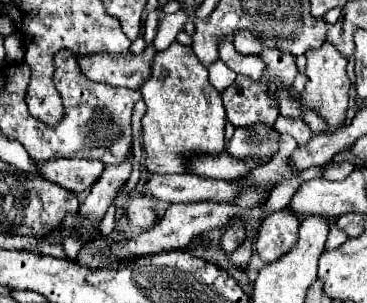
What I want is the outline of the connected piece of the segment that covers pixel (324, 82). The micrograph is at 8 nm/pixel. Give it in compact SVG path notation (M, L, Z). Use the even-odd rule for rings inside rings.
M325 42L323 48L319 48L319 50L309 50L305 56L307 56L307 70L305 70L307 84L305 84L303 92L299 94L301 110L317 112L327 122L325 134L333 134L333 132L337 132L345 124L345 118L347 118L349 86L351 86L351 82L347 78L347 72L345 72L347 60L329 42Z

